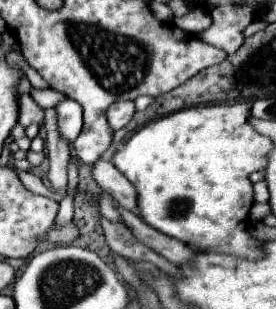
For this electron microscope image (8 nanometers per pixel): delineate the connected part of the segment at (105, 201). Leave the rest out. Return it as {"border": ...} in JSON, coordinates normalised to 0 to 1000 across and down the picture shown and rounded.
{"border":[[[370,631],[362,689],[370,689],[370,702],[384,702],[391,715],[428,715],[428,722],[442,722],[442,702],[435,702],[420,663],[406,663],[406,650],[399,650],[399,631]]]}

